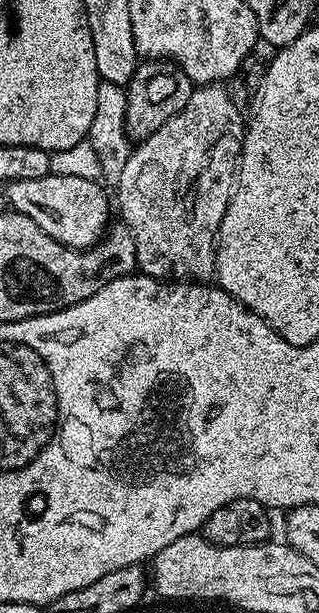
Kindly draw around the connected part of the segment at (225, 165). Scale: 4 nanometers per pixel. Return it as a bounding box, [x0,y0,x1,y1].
[117,83,245,283]

